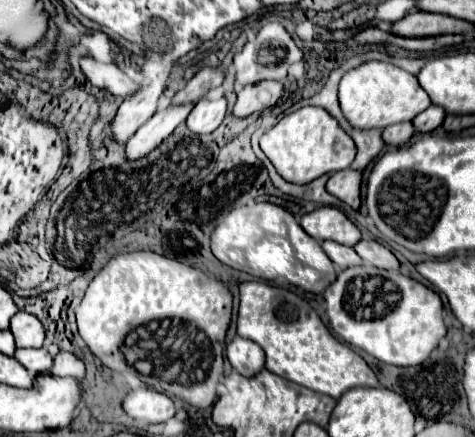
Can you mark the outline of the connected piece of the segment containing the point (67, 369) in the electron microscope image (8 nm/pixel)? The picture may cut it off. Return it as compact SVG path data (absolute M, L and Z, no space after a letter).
M58 352L58 356L54 358L54 366L52 370L48 370L48 374L52 376L72 376L72 378L78 378L82 380L86 370L84 370L84 362L70 354L70 352Z

